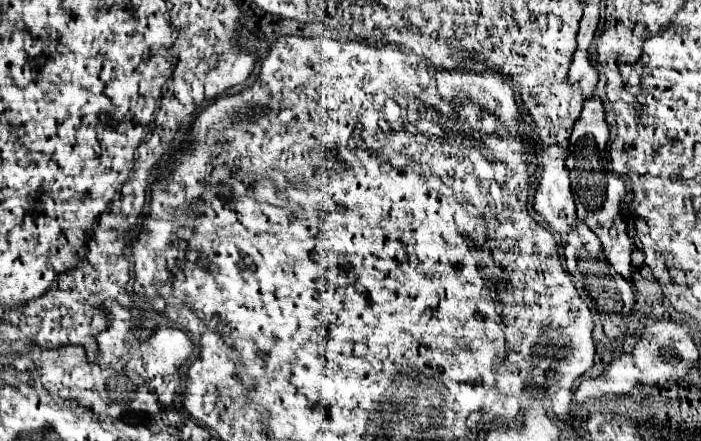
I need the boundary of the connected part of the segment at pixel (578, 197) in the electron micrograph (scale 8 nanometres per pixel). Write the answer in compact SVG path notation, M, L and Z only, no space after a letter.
M594 96L592 100L584 102L582 116L574 126L570 146L568 146L570 156L566 160L566 168L570 172L570 188L572 188L572 198L576 204L576 218L582 224L588 224L588 228L600 238L604 256L614 266L614 270L618 274L622 274L628 282L632 282L630 254L632 254L634 246L626 234L626 224L624 224L622 216L618 214L620 204L626 196L626 188L624 188L624 180L618 178L618 174L614 174L608 168L608 158L606 158L608 134L610 134L610 126L604 116L602 100L598 96Z

